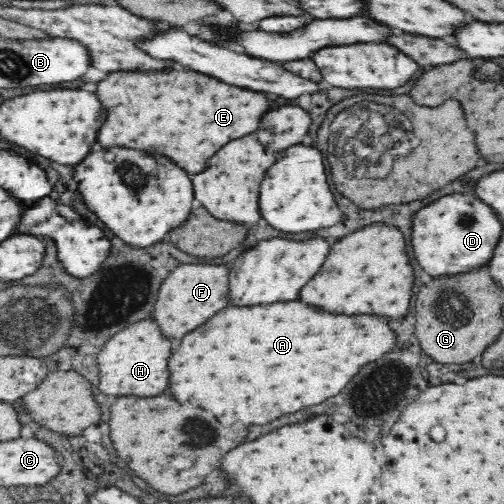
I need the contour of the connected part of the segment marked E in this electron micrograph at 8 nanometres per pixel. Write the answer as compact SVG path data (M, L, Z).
M114 72L108 74L102 82L98 82L96 98L100 100L106 120L98 128L96 140L102 148L134 148L156 152L170 158L176 166L184 168L188 174L200 174L206 168L208 158L212 158L228 140L246 136L258 130L260 118L270 108L266 94L256 94L250 90L242 90L236 86L228 86L224 82L216 82L210 76L200 72Z

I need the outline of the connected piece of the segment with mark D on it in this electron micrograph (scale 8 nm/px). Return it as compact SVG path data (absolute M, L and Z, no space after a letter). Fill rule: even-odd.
M448 194L434 204L420 208L412 216L412 256L430 276L472 272L488 264L500 232L502 222L498 220L496 212L492 212L492 208L488 208L482 200L470 194Z

